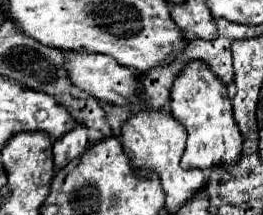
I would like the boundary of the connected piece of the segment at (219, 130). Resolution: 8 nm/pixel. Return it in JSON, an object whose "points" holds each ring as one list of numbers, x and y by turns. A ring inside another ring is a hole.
{"points":[[190,61,174,79,170,89,170,111,186,127,188,139,182,155,184,167,208,169,218,163,236,163,242,151,242,135,232,117,232,103,226,85,202,61]]}

